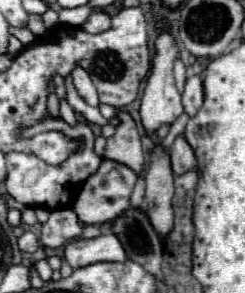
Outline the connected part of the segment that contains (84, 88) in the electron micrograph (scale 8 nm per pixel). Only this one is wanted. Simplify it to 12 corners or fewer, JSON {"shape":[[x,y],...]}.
{"shape":[[81,67],[71,77],[77,93],[91,107],[99,107],[95,85]]}

